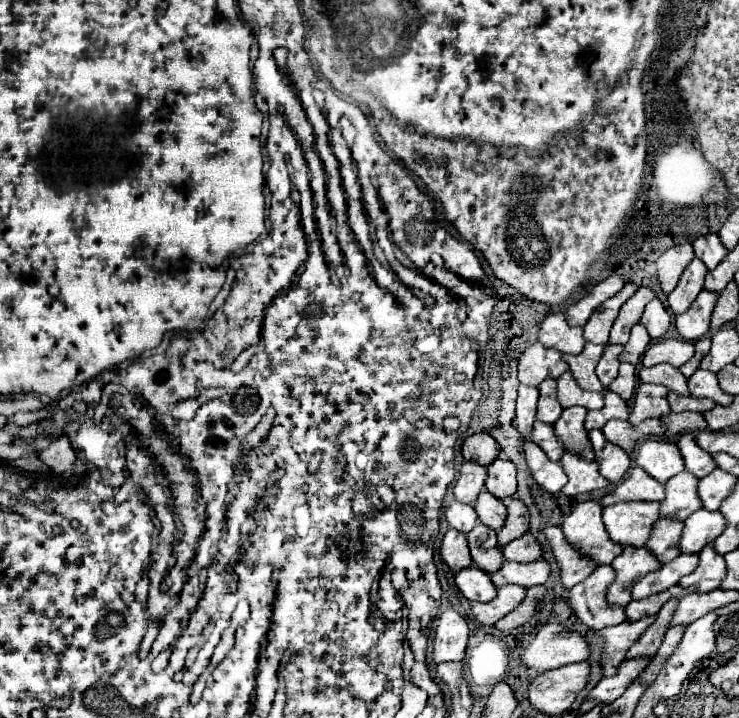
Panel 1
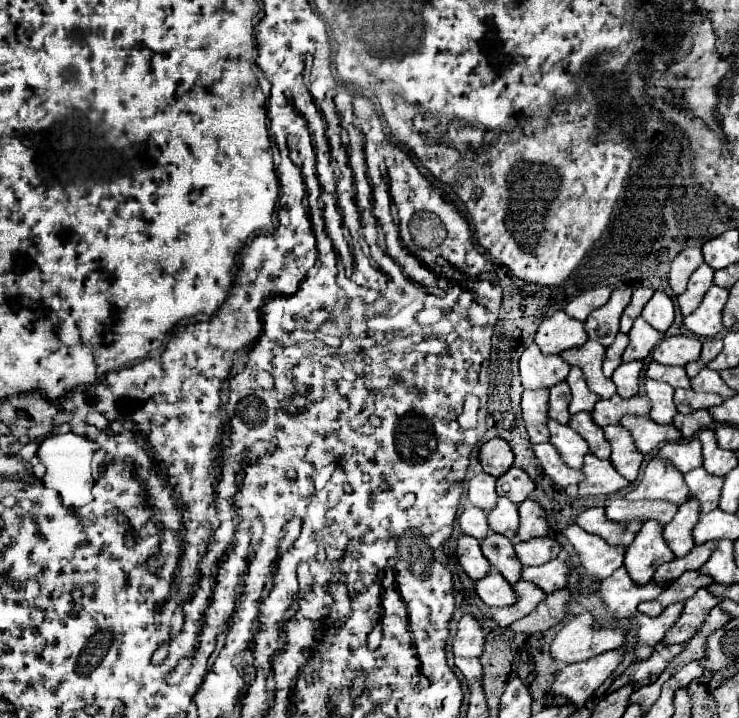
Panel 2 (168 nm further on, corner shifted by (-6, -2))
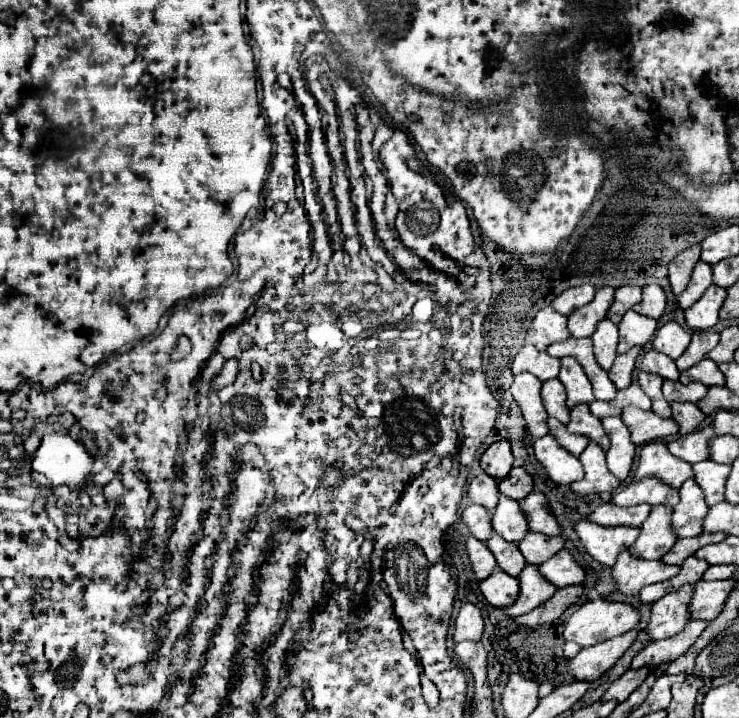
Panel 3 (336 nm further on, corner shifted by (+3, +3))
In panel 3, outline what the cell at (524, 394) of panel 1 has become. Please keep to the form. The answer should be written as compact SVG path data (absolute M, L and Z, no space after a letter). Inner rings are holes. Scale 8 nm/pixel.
M518 374L514 378L514 384L510 386L510 392L526 420L526 428L534 438L542 438L544 434L548 434L548 426L546 426L548 414L542 404L540 388L542 382L532 374Z

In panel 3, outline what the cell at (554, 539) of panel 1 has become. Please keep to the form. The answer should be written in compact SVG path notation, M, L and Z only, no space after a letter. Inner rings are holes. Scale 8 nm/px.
M576 522L574 532L578 534L582 546L586 552L600 562L602 566L612 566L616 562L618 554L632 546L636 540L636 534L640 532L638 528L628 528L628 526L616 526L616 528L606 528L606 526L592 526L592 522Z

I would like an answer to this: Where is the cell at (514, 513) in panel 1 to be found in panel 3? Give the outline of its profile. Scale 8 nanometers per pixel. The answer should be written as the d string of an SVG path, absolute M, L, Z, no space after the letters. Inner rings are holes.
M530 492L522 502L520 508L526 516L528 522L528 530L532 532L542 532L546 536L556 536L560 534L560 526L554 520L550 508L548 508L548 500L544 494L540 492Z

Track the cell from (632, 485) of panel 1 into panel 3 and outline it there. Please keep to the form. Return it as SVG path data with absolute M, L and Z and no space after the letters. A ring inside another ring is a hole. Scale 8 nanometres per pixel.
M650 442L642 448L634 480L658 478L666 486L678 490L684 480L692 478L692 466L668 452L664 442Z

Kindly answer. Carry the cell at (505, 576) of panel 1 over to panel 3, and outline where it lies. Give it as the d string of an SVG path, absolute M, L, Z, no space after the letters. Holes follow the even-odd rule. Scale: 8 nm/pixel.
M560 550L550 560L542 562L538 566L538 570L556 588L564 588L564 586L570 586L570 584L580 584L584 580L584 570L574 562L574 558L568 550Z

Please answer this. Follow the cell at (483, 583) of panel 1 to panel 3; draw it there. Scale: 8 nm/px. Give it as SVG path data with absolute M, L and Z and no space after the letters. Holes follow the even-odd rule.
M496 570L480 582L480 592L492 606L510 606L518 598L518 582L502 570Z

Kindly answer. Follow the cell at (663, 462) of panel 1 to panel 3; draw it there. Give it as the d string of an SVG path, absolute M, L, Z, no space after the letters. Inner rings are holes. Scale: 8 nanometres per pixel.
M706 426L702 430L694 430L692 434L686 434L686 436L680 436L680 438L672 438L668 442L668 450L682 458L684 462L688 464L696 464L696 462L702 462L708 458L708 438L714 436L714 430L712 426Z

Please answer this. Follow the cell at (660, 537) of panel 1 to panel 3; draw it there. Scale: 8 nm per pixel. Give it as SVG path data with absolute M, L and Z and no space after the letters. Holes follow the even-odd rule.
M690 478L680 488L680 502L672 510L672 530L678 538L690 538L700 534L700 526L708 506L704 502L704 494L700 494L700 486Z

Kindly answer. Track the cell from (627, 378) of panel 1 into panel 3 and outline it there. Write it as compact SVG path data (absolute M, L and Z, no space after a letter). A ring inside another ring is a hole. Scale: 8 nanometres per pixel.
M630 348L628 352L620 354L612 368L608 370L608 376L610 380L614 382L616 388L628 388L630 382L632 382L632 370L634 370L634 362L636 362L636 356L638 356L640 348Z

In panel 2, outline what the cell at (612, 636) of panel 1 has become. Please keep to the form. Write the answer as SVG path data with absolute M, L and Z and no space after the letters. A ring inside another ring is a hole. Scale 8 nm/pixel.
M681 603L669 605L657 617L637 613L637 659L647 659L651 655L653 647L665 637L665 631L677 621L677 615L681 615Z

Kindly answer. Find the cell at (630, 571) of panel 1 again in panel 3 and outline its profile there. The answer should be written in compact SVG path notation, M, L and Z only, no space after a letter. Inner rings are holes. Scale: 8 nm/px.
M656 506L652 508L646 522L640 526L640 536L628 548L634 558L644 560L660 560L678 538L672 538L672 526L668 526L672 508Z

